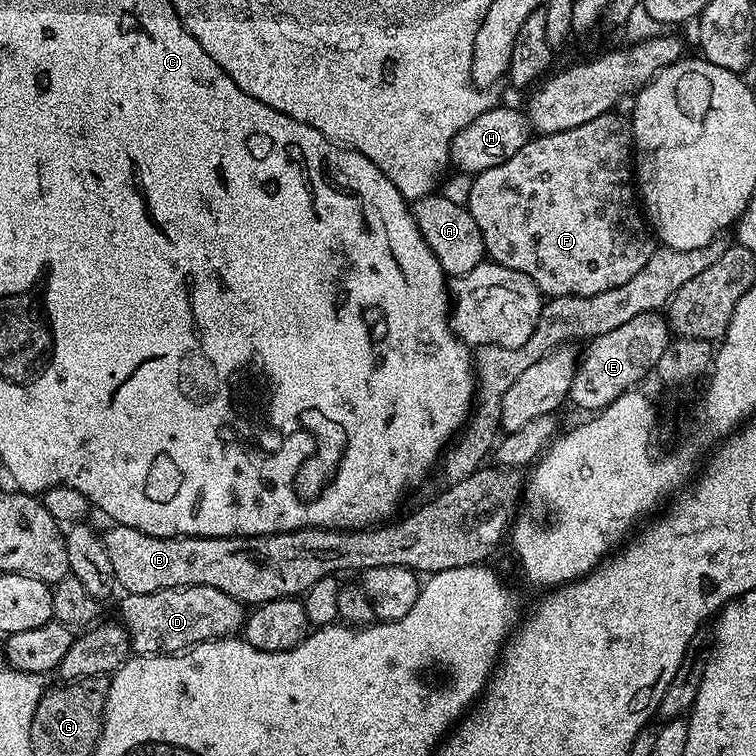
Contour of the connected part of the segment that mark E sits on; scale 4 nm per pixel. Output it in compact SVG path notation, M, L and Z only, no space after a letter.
M660 312L638 314L638 318L630 318L618 330L610 330L610 334L593 336L587 341L588 348L579 357L576 373L568 390L568 400L578 407L585 408L588 414L595 414L601 408L610 406L624 392L633 391L655 369L658 358L662 358L662 350L666 350L670 339L667 319Z

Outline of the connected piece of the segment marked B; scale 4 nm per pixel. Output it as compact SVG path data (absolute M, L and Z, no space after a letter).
M503 466L481 467L479 472L470 474L466 478L457 480L447 485L441 496L433 498L429 504L421 506L417 512L412 512L409 516L404 517L398 524L393 523L391 526L376 526L371 530L337 530L334 528L299 528L293 532L279 532L273 536L151 536L142 530L134 530L125 524L116 524L107 533L103 533L102 539L106 548L106 554L110 554L110 562L114 562L114 574L116 575L116 583L125 593L133 592L134 594L154 594L158 590L170 590L171 588L189 588L190 586L214 586L214 590L222 590L222 594L230 594L230 598L239 600L245 606L255 606L257 604L265 604L271 600L286 600L289 598L303 597L310 586L314 586L314 582L318 582L318 578L326 578L333 574L341 574L340 572L356 572L366 568L377 568L378 566L406 566L412 569L417 574L431 574L433 572L441 572L442 570L454 570L462 566L470 566L471 564L485 563L489 558L488 555L499 546L500 543L505 543L506 537L510 532L510 525L518 511L518 505L522 500L522 476L519 471Z

